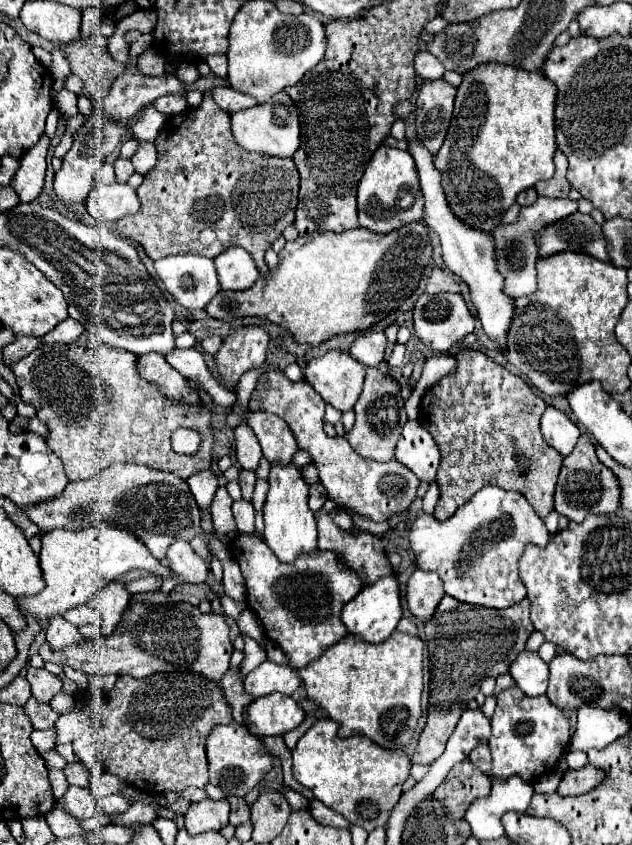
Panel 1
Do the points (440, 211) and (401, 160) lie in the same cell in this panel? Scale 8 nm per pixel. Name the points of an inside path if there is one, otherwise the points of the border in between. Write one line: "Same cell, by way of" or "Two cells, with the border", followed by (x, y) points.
Two cells, with the border (407, 150), (414, 159), (414, 164), (418, 173), (419, 191), (422, 193), (423, 196), (423, 221)

